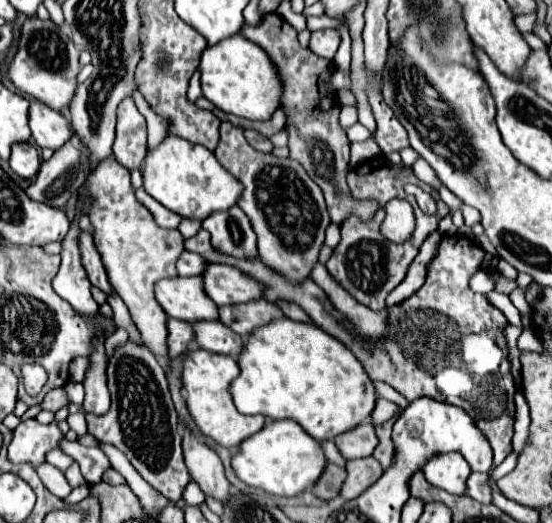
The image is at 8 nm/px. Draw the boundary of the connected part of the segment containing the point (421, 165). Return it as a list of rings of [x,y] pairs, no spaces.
[[[422,157],[417,159],[417,161],[413,164],[412,169],[417,178],[432,186],[433,188],[436,189],[441,185],[441,182],[437,178],[434,170]]]

